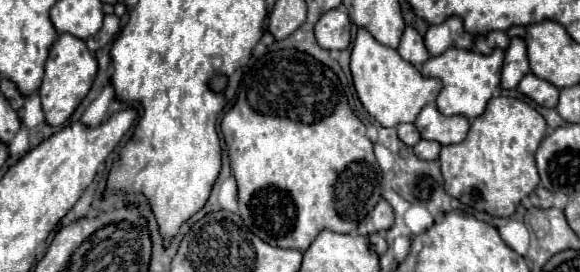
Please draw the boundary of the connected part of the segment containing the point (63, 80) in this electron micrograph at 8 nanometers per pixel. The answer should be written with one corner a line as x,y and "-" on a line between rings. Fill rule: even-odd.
60,35
58,41
52,45
50,55
46,59
46,71
40,87
40,99
42,99
42,109
46,113
46,123
48,125
62,125
68,121
68,117
74,113
74,109
80,105
80,101
86,97
90,91
94,77
96,77
98,63
86,49
86,43
74,35

